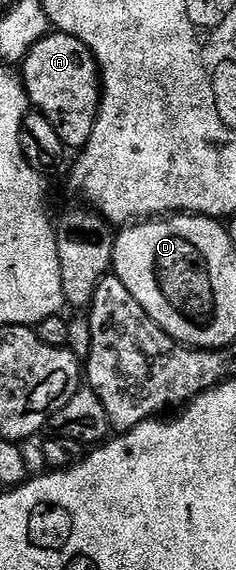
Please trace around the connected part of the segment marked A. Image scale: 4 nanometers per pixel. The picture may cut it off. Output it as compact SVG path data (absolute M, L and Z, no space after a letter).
M49 33L30 49L22 64L22 78L29 104L54 125L65 148L84 148L94 133L102 94L100 67L89 47L73 35Z

